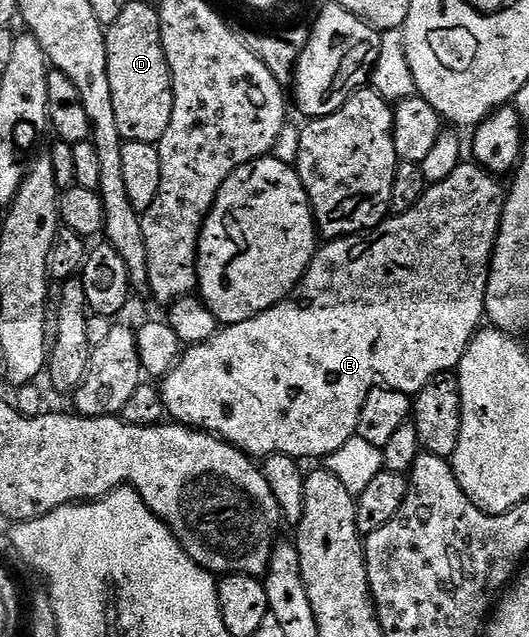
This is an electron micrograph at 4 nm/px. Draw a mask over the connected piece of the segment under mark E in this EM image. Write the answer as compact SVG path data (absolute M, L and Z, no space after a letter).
M462 163L446 179L429 184L428 190L405 213L400 213L397 217L389 215L379 225L362 233L354 233L351 237L338 237L321 244L312 256L312 262L304 277L284 300L254 315L254 319L220 327L212 338L199 345L187 346L181 352L179 361L162 378L167 416L173 422L219 435L229 445L235 445L237 449L256 459L269 457L271 453L281 453L297 459L327 459L331 453L338 451L338 447L342 447L342 443L356 436L358 415L371 389L383 387L415 395L422 391L422 387L426 387L426 383L430 383L430 379L434 379L434 375L455 370L486 317L484 304L488 273L492 270L492 253L496 250L496 236L500 233L500 220L504 214L506 200L506 189L505 186L500 186L500 181L499 176L486 172L481 165Z

